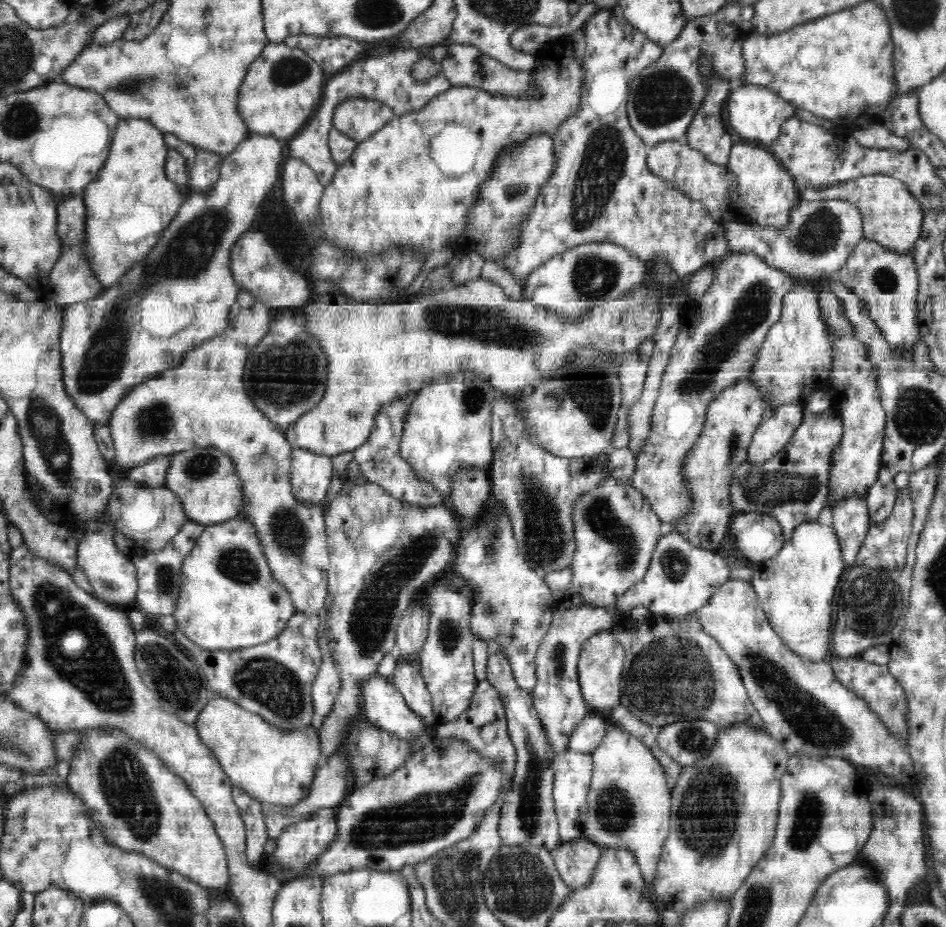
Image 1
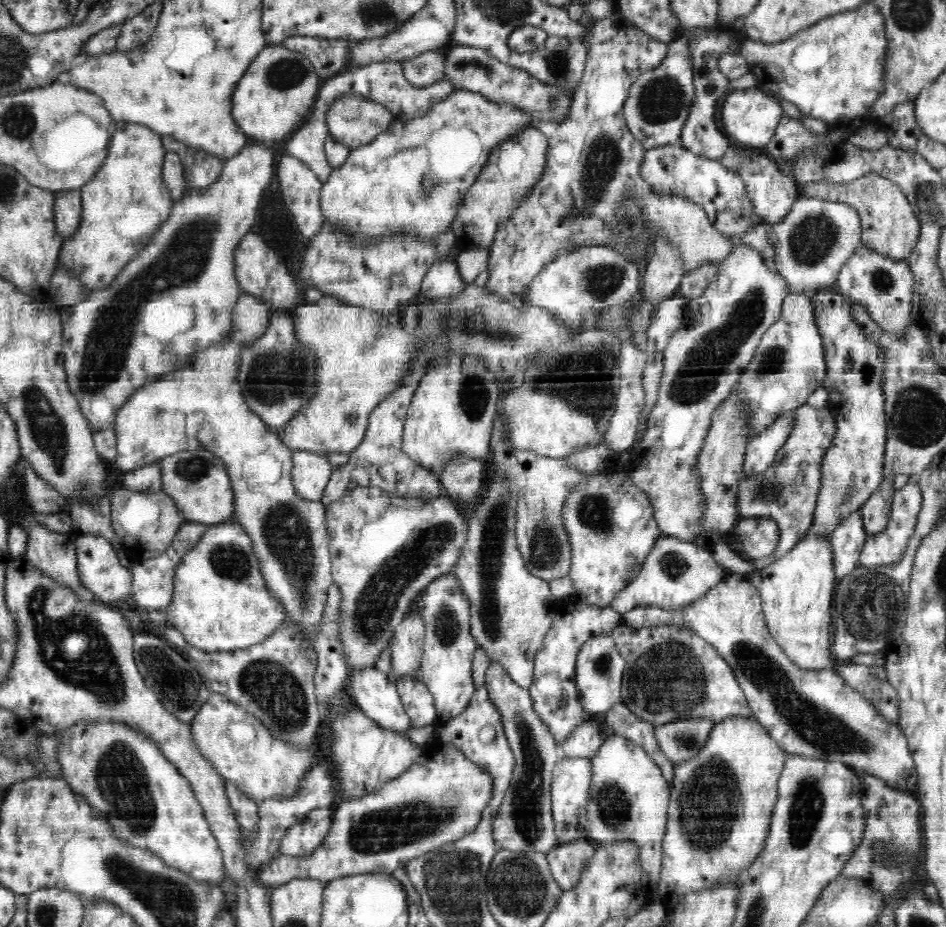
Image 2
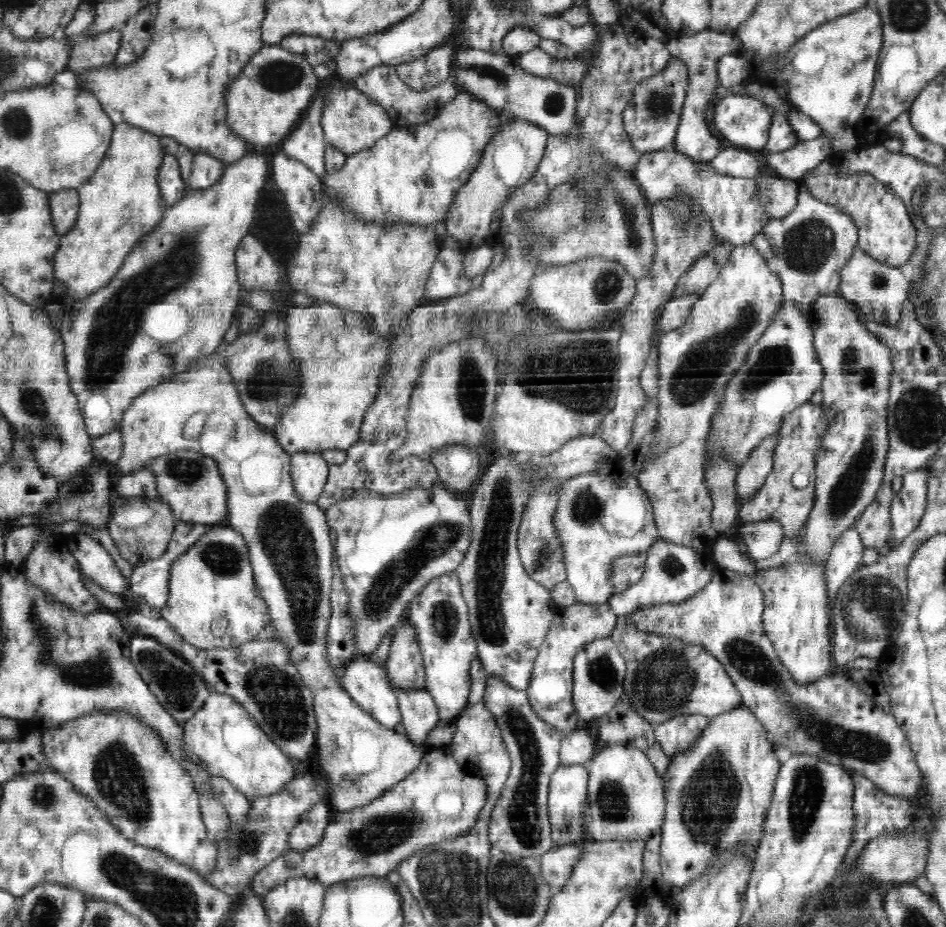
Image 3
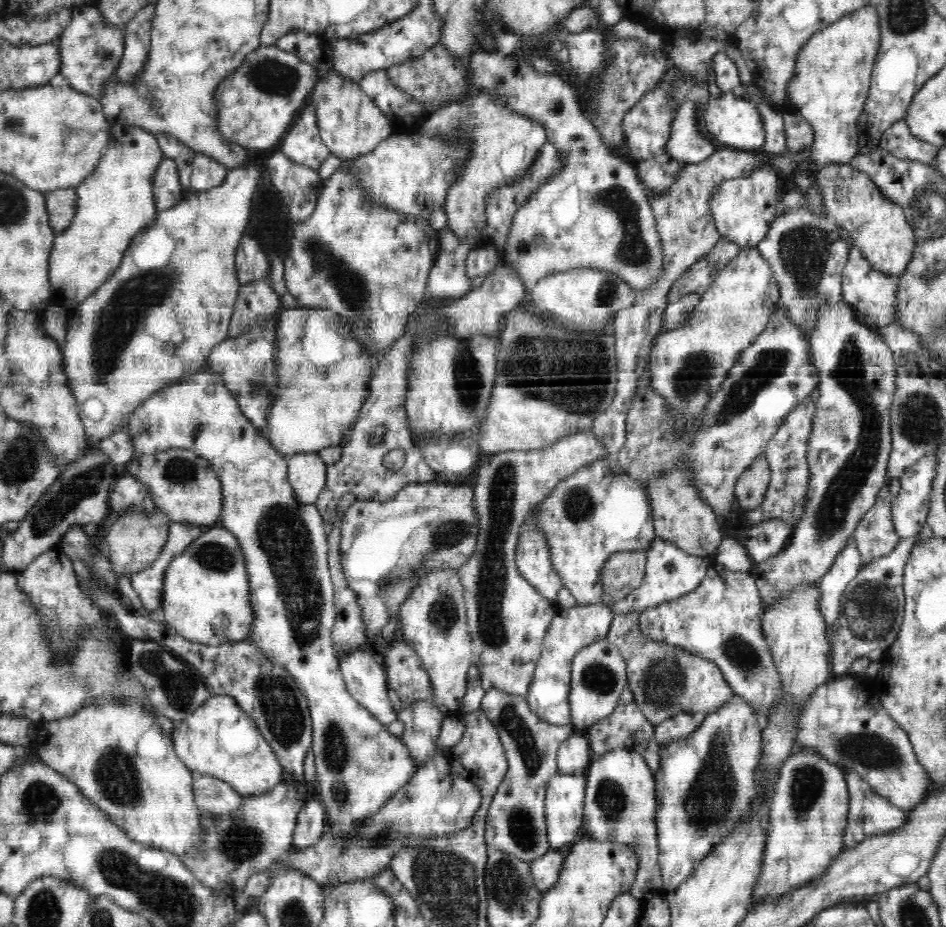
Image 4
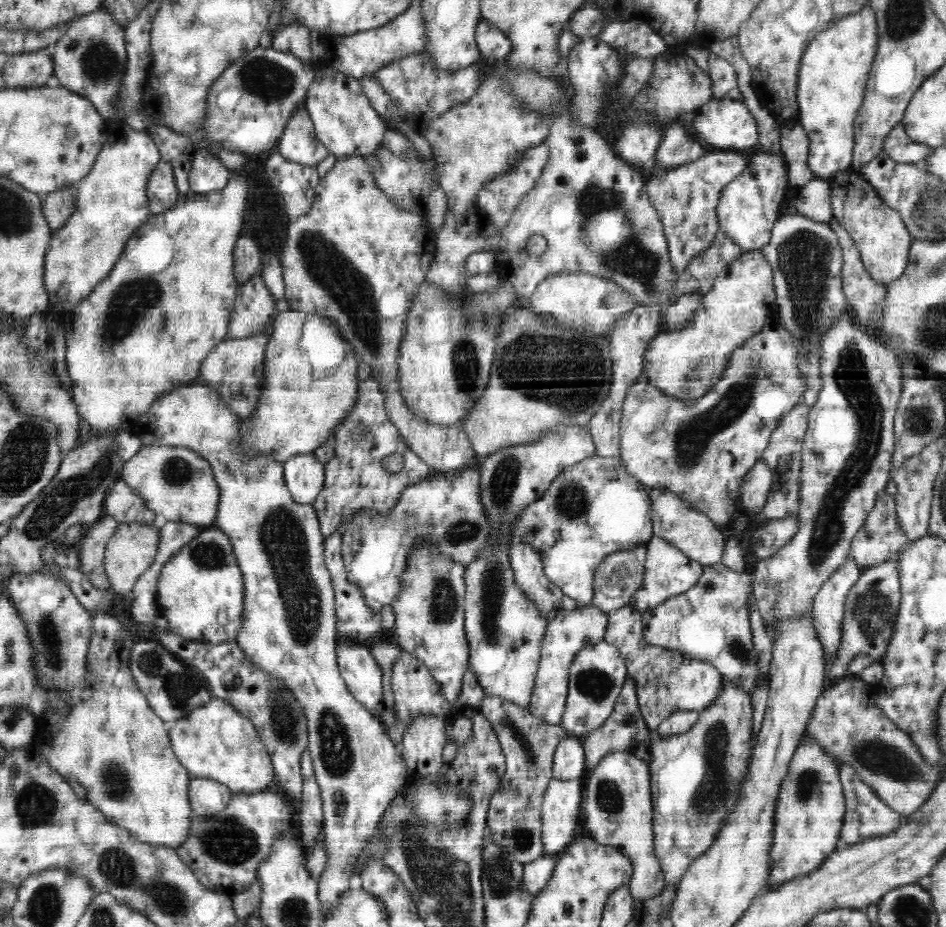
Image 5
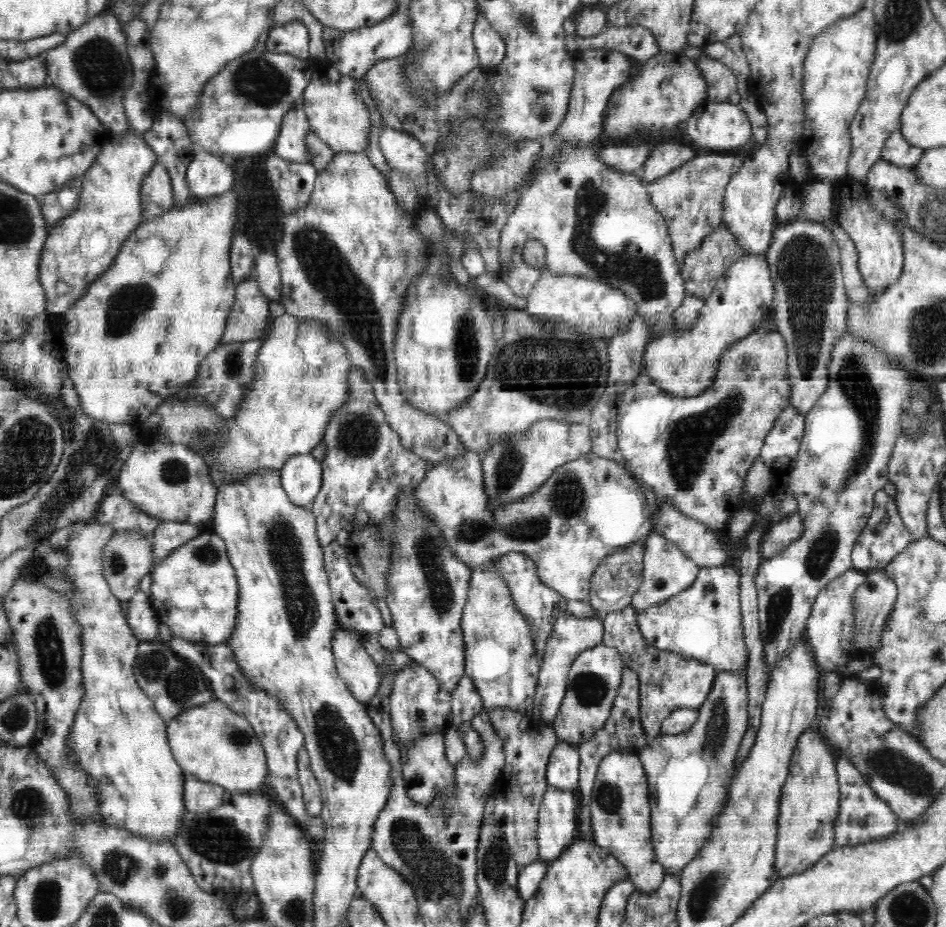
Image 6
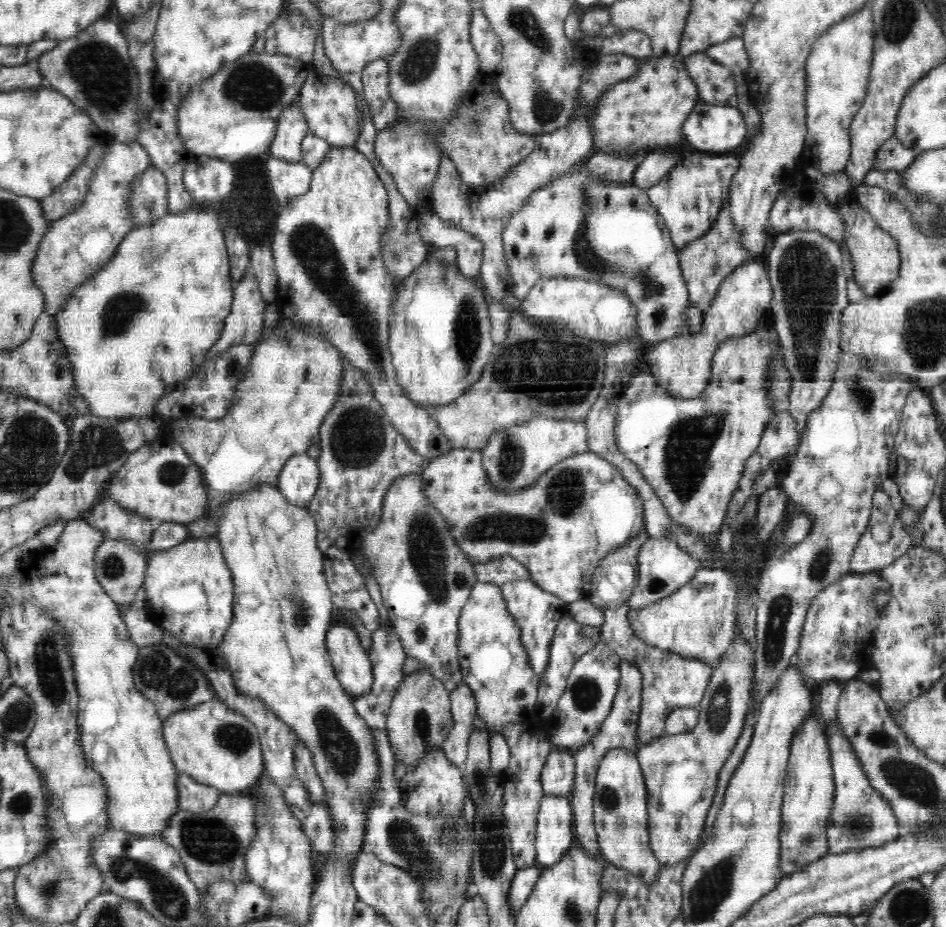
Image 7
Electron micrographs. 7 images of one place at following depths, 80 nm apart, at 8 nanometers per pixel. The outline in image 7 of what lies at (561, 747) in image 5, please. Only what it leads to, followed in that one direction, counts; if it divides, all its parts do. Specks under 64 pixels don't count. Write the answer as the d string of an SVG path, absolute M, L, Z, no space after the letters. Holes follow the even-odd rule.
M553 748L548 755L540 780L543 794L569 797L575 779L575 757L573 751Z

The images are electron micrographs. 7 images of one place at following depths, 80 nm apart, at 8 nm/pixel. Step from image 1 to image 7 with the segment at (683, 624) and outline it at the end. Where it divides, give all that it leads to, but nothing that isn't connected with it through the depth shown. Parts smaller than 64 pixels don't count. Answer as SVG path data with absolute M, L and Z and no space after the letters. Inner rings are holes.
M626 602L618 608L604 610L601 638L615 650L621 661L636 665L636 668L642 673L641 713L636 733L637 743L635 744L636 748L639 749L665 734L664 722L672 710L678 707L698 707L708 687L713 673L713 665L647 645L634 634L628 622L627 614L630 609L631 607Z

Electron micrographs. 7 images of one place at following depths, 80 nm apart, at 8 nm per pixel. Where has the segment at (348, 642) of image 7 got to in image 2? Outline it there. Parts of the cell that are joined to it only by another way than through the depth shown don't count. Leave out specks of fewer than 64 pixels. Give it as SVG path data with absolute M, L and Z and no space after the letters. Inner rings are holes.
M377 667L352 671L345 693L382 728L398 733L412 728L394 681Z

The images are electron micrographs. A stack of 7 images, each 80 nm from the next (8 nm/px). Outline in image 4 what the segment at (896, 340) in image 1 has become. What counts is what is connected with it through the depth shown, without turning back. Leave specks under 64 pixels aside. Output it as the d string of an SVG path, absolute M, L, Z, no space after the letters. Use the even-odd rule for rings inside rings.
M850 245L848 258L842 270L842 296L843 300L853 307L862 325L873 330L895 322L898 285L898 274L882 274L874 270L864 258L862 251L857 246Z

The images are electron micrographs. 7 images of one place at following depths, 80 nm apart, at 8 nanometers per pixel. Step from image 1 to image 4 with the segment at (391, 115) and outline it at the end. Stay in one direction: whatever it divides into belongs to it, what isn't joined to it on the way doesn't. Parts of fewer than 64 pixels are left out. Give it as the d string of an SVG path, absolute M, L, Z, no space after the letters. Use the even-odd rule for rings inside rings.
M334 68L320 74L309 102L316 113L320 140L332 154L343 160L368 154L395 130L388 116L372 102L359 83L340 76Z

